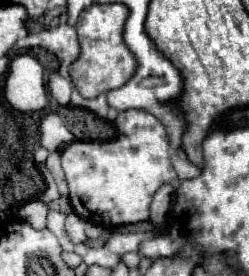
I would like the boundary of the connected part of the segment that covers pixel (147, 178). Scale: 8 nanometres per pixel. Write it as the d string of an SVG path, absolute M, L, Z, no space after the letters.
M124 110L116 118L118 136L112 142L72 142L62 152L62 168L70 188L70 204L86 222L112 228L150 218L154 192L164 184L180 186L170 162L170 142L164 124L146 110Z

